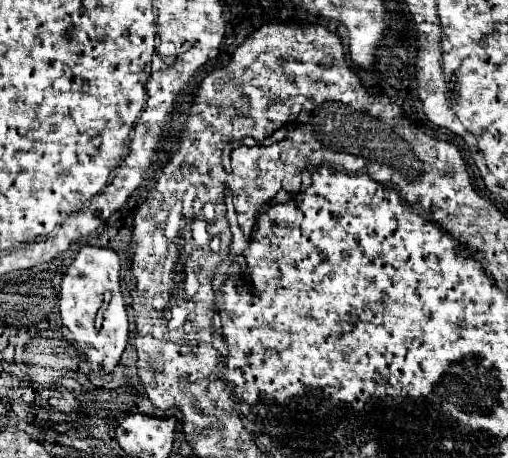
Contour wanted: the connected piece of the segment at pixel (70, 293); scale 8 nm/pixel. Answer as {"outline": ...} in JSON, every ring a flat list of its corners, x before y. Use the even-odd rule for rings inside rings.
{"outline":[[82,247,62,279,60,317,74,335,78,351,90,361,92,371,112,373,128,341,128,313,120,285,120,255,104,247]]}

